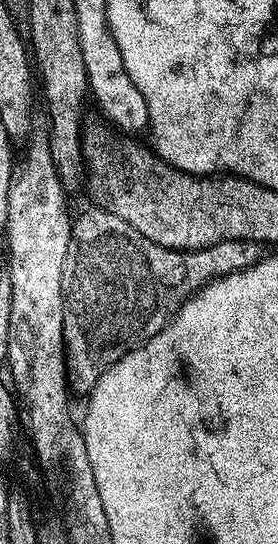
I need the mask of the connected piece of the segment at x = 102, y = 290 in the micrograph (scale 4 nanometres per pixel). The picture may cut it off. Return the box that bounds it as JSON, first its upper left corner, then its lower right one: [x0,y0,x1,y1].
[63,206,259,396]

